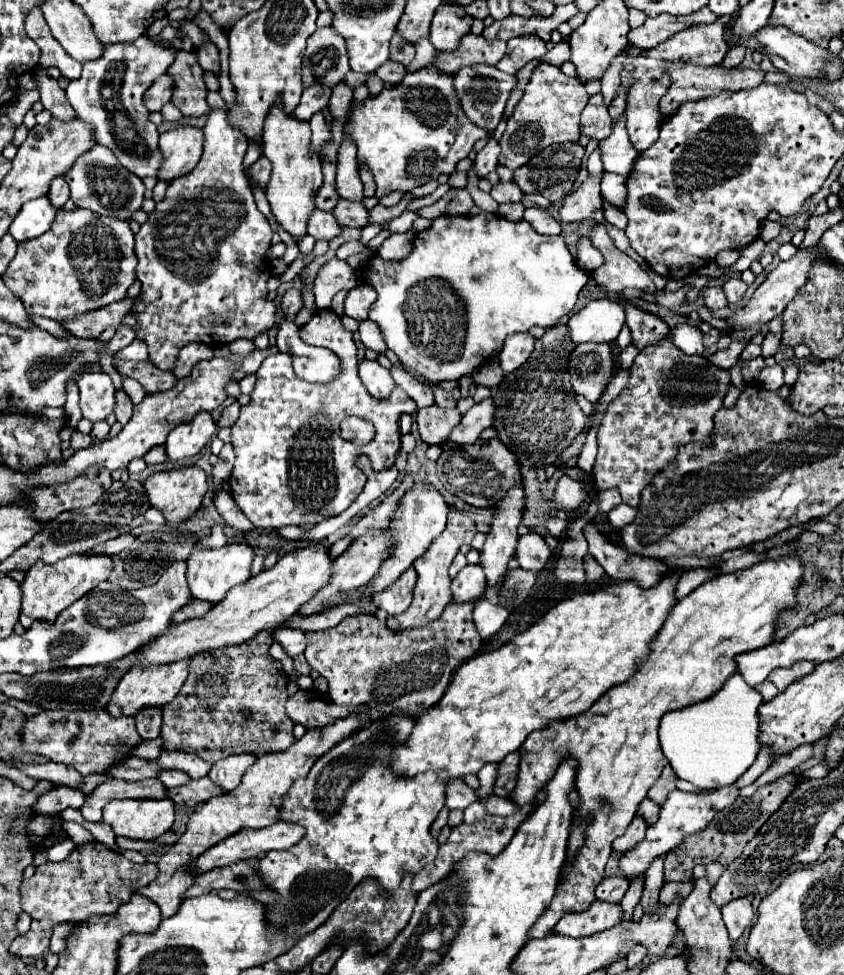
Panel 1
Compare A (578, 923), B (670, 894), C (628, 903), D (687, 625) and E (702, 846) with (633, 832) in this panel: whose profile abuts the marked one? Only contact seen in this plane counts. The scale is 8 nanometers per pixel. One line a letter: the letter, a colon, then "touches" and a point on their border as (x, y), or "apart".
A: apart
B: apart
C: apart
D: touches (622, 834)
E: apart

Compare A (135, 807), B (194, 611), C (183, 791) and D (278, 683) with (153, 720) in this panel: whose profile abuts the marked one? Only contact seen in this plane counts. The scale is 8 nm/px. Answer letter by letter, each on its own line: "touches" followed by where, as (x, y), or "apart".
A: apart
B: apart
C: apart
D: touches (160, 722)

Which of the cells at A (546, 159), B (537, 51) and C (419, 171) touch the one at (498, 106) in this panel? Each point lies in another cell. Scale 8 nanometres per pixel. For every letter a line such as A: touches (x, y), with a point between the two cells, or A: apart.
A: apart
B: touches (505, 72)
C: touches (463, 109)

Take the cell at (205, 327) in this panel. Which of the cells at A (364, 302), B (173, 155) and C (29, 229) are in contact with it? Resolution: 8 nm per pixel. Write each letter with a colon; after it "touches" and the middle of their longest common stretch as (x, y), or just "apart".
A: apart
B: touches (197, 163)
C: apart

